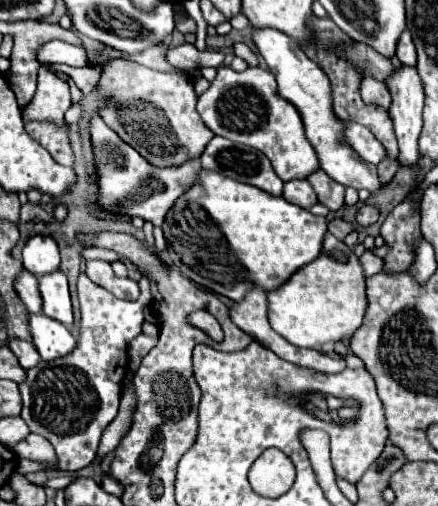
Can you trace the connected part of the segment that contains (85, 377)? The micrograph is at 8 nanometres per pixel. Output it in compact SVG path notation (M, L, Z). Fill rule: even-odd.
M84 272L78 276L78 296L80 296L80 310L82 310L82 322L80 322L80 338L78 346L68 354L52 362L40 362L38 366L30 368L26 374L26 382L20 384L20 394L22 394L22 420L28 424L30 432L44 436L50 440L50 444L56 450L60 470L70 470L76 472L80 468L86 468L96 452L98 444L102 438L104 428L114 420L120 404L120 394L122 394L122 382L126 376L126 366L128 366L128 344L142 332L142 322L144 322L144 309L151 302L150 283L146 274L138 282L141 296L135 302L128 300L118 300L112 296L108 290L100 288L94 284Z

